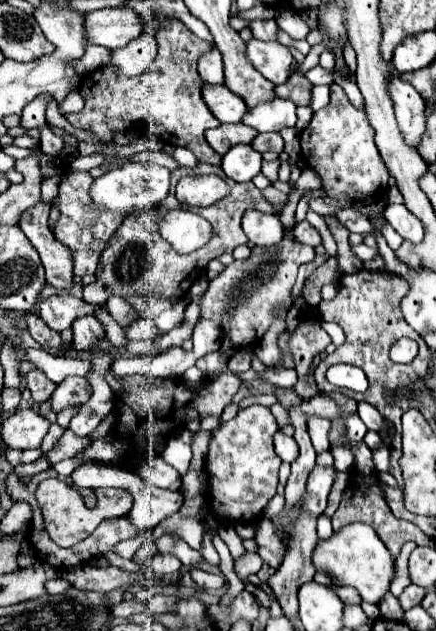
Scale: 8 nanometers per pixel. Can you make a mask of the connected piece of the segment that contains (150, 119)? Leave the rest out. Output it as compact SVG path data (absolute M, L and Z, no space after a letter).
M172 19L156 35L158 57L138 77L116 75L112 67L100 67L82 77L80 95L86 101L82 113L74 115L74 127L96 135L100 141L110 143L114 131L140 129L142 133L154 133L164 143L190 149L202 163L218 165L220 155L204 139L208 127L218 127L220 121L210 113L202 99L204 81L200 79L196 65L200 55L214 49L212 43L198 39L182 21Z

